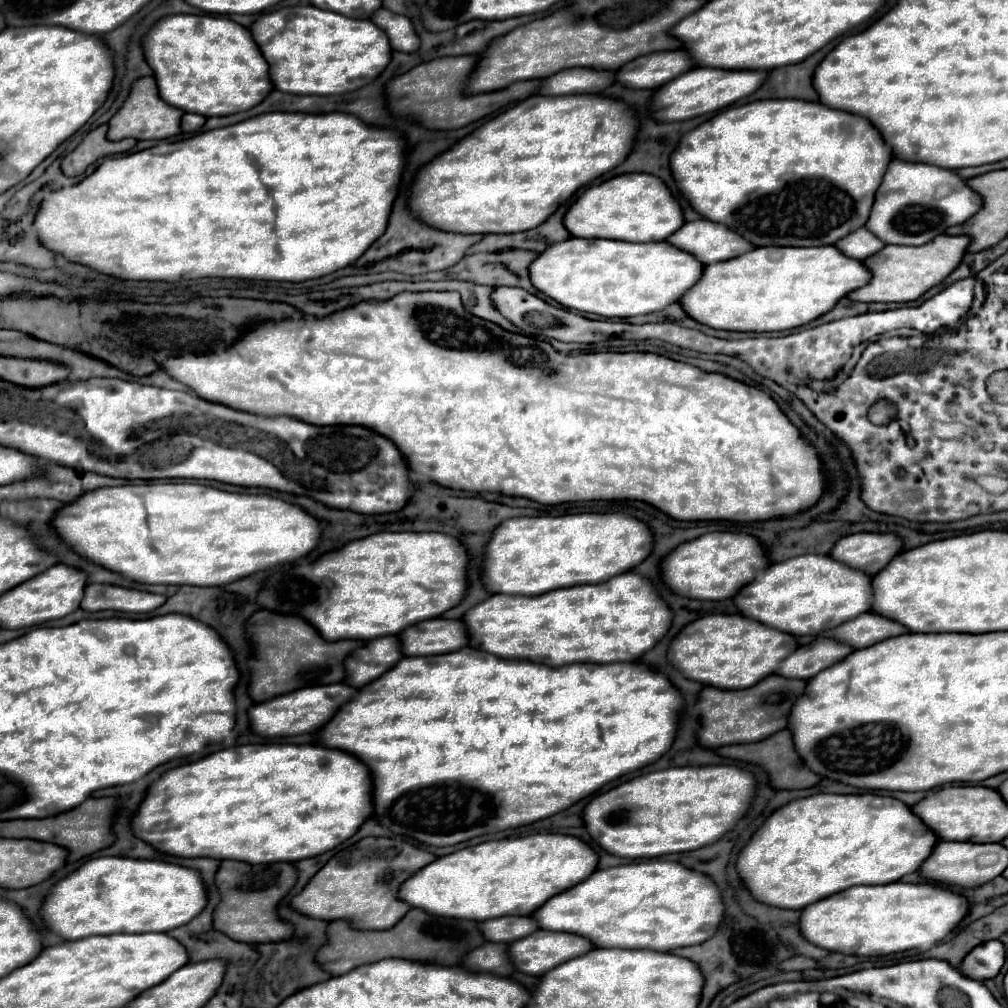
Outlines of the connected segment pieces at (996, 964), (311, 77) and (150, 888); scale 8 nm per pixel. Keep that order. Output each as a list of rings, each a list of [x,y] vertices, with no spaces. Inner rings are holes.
[[[990,940],[980,944],[978,948],[972,948],[970,956],[964,958],[958,970],[972,980],[988,980],[1000,972],[1004,958],[1006,958],[1006,948],[1002,946],[1002,942]]]
[[[290,6],[266,12],[250,26],[250,32],[270,66],[274,88],[290,94],[330,96],[354,92],[376,80],[392,60],[390,40],[372,20],[356,20],[330,10],[318,10],[316,6]]]
[[[102,856],[84,862],[78,870],[60,880],[48,894],[42,914],[48,928],[58,932],[66,940],[80,940],[94,934],[116,934],[116,932],[170,932],[188,924],[208,904],[208,888],[202,874],[194,868],[178,866],[164,860],[142,860],[142,858],[114,858]]]

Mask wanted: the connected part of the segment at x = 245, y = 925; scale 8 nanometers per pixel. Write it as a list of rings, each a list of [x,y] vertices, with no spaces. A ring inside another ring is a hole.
[[[222,860],[216,874],[216,884],[222,894],[222,902],[214,912],[214,928],[246,944],[286,940],[286,936],[290,936],[294,928],[290,928],[290,922],[278,916],[278,904],[292,890],[296,878],[298,870],[290,862],[248,864],[238,860]]]

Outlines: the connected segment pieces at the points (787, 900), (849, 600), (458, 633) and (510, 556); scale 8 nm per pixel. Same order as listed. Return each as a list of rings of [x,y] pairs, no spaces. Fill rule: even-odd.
[[[814,794],[808,798],[798,798],[788,802],[786,806],[778,808],[764,824],[762,828],[752,836],[752,840],[746,844],[746,848],[740,852],[736,868],[742,876],[742,880],[746,882],[748,890],[752,892],[752,896],[764,904],[770,906],[778,906],[778,908],[790,908],[790,910],[802,910],[808,904],[814,904],[822,898],[828,898],[832,894],[838,894],[846,888],[858,886],[858,884],[890,884],[890,882],[898,882],[902,876],[916,872],[922,866],[922,860],[926,860],[926,856],[930,856],[930,852],[934,852],[934,844],[938,844],[938,836],[912,812],[910,806],[906,806],[904,802],[890,798],[890,796],[878,796],[878,794]]]
[[[804,554],[766,568],[754,582],[734,596],[734,602],[740,614],[760,620],[770,628],[794,636],[816,636],[870,612],[872,580],[872,574],[856,570],[828,554]]]
[[[434,618],[414,624],[400,632],[404,656],[430,656],[446,654],[466,648],[470,638],[462,620]]]
[[[584,512],[564,516],[510,518],[492,534],[486,546],[484,586],[498,594],[542,594],[570,584],[596,584],[618,572],[628,572],[650,556],[652,528],[626,512]]]

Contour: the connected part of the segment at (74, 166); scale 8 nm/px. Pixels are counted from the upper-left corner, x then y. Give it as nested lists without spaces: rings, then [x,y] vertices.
[[[100,126],[92,130],[84,142],[72,150],[64,160],[62,160],[62,172],[66,176],[80,176],[84,170],[104,158],[104,156],[114,156],[114,154],[124,154],[130,152],[136,146],[136,140],[122,140],[122,142],[110,142],[106,138],[106,126]]]

